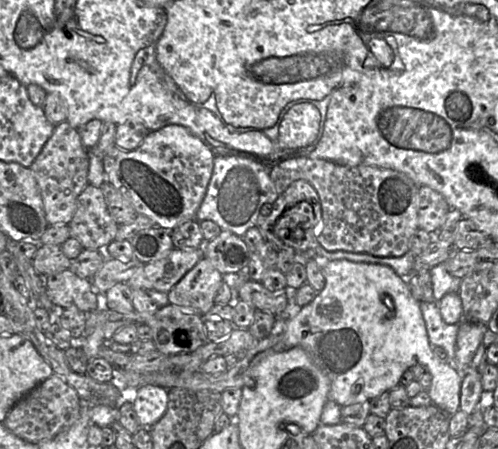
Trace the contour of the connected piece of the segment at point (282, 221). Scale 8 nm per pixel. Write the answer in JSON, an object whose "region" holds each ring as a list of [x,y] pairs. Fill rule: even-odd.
{"region":[[[302,201],[284,212],[274,226],[274,234],[290,248],[294,248],[304,232],[314,225],[315,216],[312,206]]]}

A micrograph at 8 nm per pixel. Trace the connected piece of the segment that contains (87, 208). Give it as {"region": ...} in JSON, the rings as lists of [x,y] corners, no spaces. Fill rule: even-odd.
{"region":[[[90,184],[78,196],[76,210],[68,226],[70,236],[77,239],[83,249],[96,250],[105,250],[107,245],[115,240],[119,228],[108,211],[102,189]]]}

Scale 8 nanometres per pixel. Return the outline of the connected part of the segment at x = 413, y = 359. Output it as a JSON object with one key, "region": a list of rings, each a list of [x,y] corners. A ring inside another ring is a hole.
{"region":[[[322,256],[313,259],[322,269],[325,286],[309,304],[290,310],[284,344],[285,350],[302,348],[328,378],[328,399],[341,407],[370,401],[398,386],[404,371],[419,363],[432,376],[427,390],[432,404],[448,415],[456,413],[463,373],[434,354],[420,302],[412,296],[406,279],[387,265],[328,260]],[[384,295],[390,296],[394,304],[391,317],[387,317]]]}

